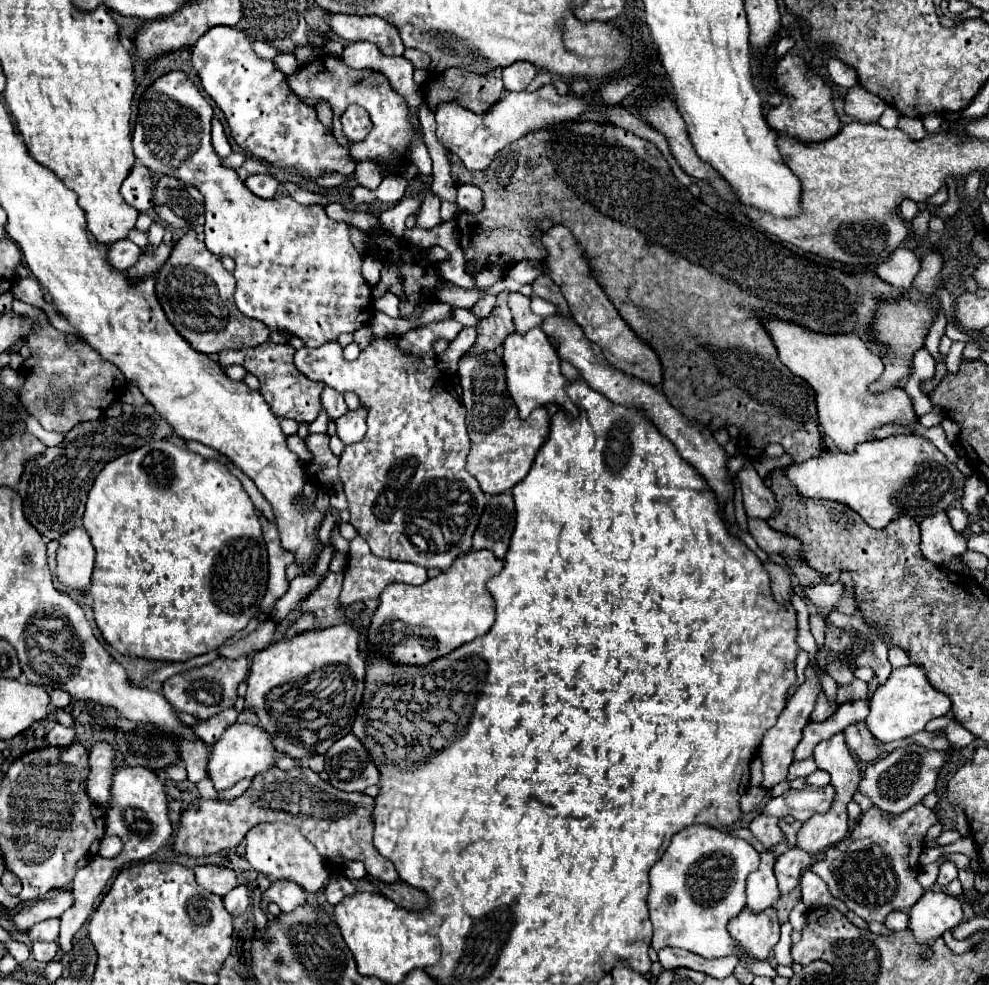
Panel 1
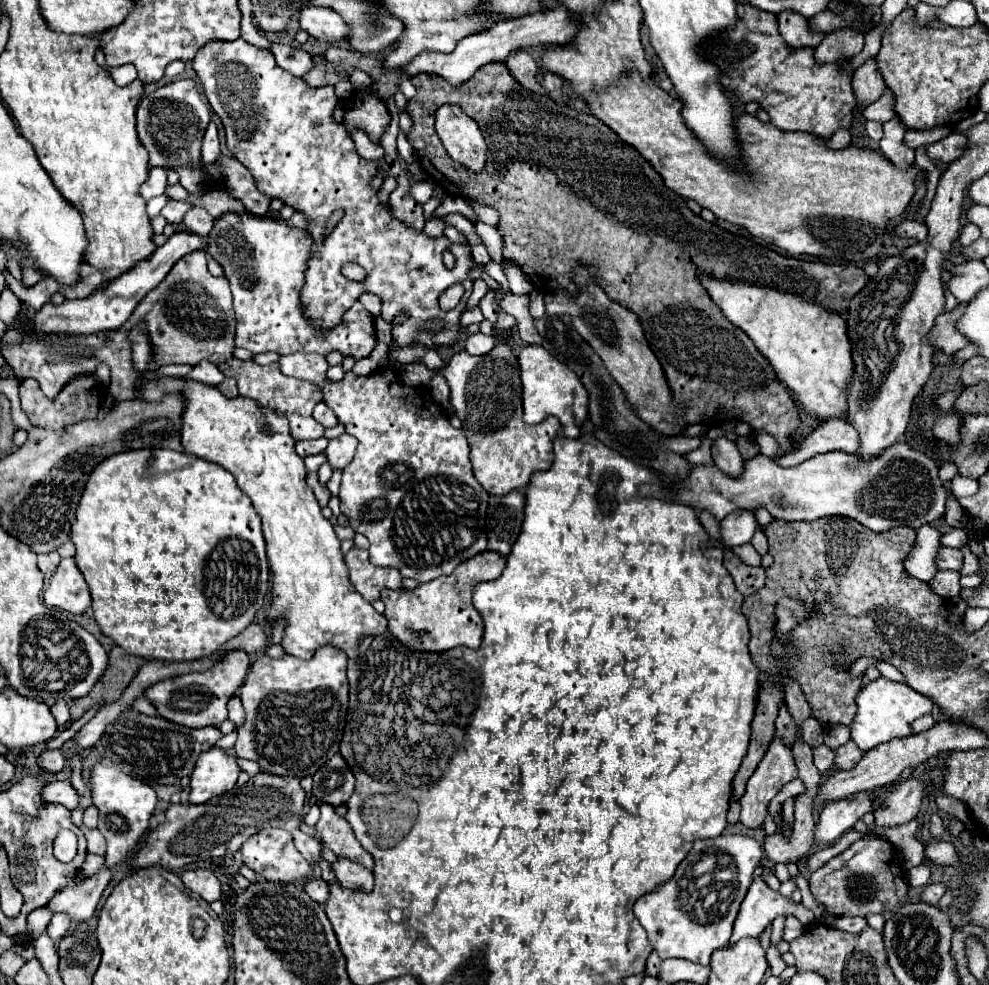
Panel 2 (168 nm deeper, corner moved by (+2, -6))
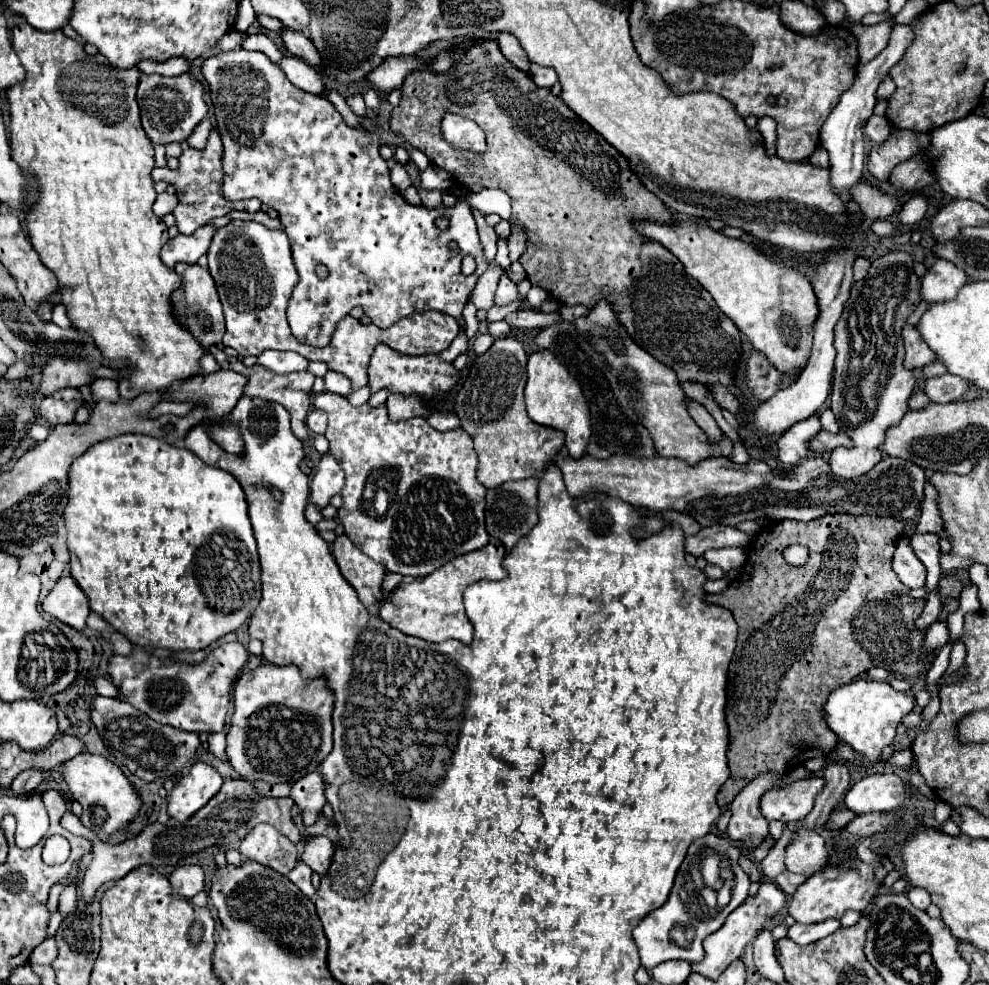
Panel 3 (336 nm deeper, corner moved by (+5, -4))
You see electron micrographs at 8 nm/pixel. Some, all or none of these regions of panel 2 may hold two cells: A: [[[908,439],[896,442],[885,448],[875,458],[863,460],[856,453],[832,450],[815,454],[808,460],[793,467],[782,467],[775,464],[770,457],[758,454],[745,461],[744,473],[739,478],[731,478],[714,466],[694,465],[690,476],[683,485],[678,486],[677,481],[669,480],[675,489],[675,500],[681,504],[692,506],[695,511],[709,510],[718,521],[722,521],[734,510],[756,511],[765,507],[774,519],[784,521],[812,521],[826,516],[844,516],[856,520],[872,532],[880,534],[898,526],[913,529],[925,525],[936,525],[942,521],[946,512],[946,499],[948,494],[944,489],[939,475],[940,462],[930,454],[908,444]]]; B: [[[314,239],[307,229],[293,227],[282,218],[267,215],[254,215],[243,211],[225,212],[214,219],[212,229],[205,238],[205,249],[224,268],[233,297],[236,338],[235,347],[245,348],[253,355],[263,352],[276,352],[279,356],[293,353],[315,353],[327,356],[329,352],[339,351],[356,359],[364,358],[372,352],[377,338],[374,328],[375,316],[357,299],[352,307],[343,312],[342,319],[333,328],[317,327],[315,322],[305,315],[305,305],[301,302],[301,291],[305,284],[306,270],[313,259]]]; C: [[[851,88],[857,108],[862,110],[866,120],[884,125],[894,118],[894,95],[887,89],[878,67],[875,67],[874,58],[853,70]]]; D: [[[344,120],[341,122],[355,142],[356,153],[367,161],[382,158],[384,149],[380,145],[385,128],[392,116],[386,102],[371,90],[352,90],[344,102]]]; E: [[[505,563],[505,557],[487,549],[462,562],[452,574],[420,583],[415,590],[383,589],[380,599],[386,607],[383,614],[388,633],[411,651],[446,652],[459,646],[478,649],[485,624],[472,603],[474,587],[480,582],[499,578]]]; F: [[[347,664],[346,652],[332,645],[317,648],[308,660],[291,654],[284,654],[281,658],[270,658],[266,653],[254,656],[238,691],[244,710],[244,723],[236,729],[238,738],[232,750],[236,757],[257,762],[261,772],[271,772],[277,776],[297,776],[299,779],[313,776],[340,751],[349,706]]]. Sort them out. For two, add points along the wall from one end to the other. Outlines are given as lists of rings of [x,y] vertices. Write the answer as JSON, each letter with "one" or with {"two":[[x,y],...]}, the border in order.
{"A":"one","B":"one","C":{"two":[[887,89],[875,100],[862,110]]},"D":{"two":[[352,136],[355,131],[360,130],[373,143],[378,145]]},"E":"one","F":"one"}

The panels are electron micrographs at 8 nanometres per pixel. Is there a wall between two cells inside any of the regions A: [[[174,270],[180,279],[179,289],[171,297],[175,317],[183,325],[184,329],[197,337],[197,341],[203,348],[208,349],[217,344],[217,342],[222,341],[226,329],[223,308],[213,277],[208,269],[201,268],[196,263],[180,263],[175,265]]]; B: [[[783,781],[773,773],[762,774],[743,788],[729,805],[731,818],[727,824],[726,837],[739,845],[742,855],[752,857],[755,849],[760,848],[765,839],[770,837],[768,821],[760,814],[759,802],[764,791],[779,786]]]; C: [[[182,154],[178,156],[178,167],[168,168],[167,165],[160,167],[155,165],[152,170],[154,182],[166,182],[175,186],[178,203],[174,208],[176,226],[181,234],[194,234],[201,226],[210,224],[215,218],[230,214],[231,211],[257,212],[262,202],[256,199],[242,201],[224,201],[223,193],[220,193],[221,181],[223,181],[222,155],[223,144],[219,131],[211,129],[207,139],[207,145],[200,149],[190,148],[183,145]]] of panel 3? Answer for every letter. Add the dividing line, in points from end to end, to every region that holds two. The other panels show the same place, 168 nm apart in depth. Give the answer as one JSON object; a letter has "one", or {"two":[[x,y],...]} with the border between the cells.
{"A":"one","B":"one","C":"one"}

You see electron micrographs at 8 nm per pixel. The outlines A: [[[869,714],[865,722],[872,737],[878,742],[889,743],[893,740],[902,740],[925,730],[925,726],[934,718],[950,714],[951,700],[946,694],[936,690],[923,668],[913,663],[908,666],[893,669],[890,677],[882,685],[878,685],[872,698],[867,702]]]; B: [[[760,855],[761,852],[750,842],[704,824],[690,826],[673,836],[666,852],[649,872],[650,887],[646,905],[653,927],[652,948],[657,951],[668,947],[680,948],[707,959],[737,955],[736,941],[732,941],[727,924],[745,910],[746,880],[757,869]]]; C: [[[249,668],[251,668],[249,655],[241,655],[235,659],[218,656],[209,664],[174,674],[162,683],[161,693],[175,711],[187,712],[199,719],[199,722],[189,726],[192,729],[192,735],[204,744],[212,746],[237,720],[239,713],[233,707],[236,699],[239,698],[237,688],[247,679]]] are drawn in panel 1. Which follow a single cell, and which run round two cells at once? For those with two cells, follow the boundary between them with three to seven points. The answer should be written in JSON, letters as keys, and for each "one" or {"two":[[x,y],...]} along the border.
{"A":"one","B":"one","C":{"two":[[232,707],[222,709],[199,721]]}}

